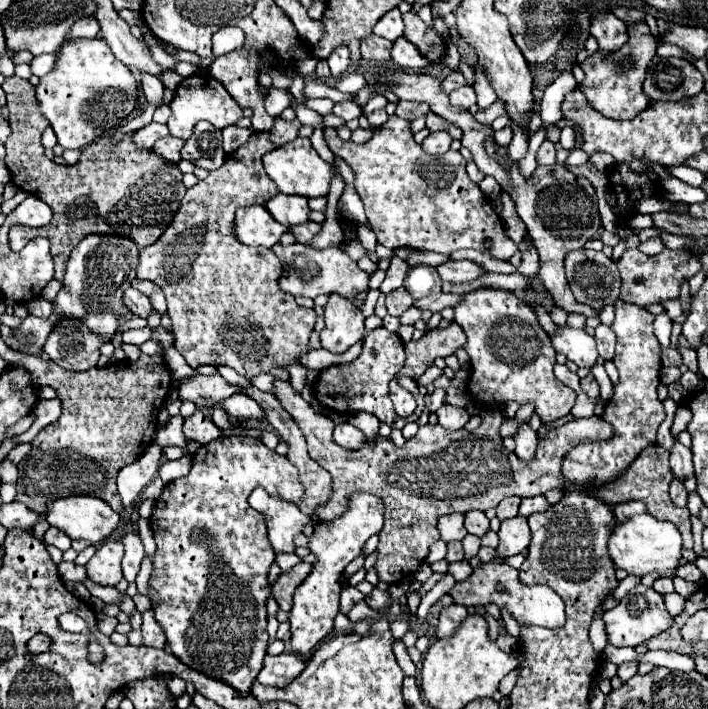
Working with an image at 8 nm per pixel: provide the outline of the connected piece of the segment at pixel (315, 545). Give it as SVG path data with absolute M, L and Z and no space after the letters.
M358 493L352 495L348 501L348 511L334 519L334 521L322 521L314 527L314 533L308 541L310 551L318 557L318 563L314 563L312 573L304 579L304 583L294 593L294 607L290 611L290 633L292 633L292 651L298 655L308 655L332 629L334 629L334 617L340 611L340 577L344 573L344 567L362 551L364 543L380 533L384 525L384 505L382 499L370 493Z

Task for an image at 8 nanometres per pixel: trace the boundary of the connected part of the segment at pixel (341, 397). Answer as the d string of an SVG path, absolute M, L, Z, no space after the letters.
M376 327L364 337L362 353L360 353L358 359L354 359L352 363L332 365L332 367L326 367L326 369L320 371L318 383L314 387L316 399L320 401L320 405L330 407L334 411L340 411L340 413L366 411L366 413L376 415L380 421L386 421L390 427L402 429L408 421L416 421L425 408L424 398L420 395L418 386L416 386L414 398L417 407L414 415L400 417L394 411L392 399L388 395L388 383L398 375L402 365L404 365L404 341L398 337L398 333L392 333L386 327Z

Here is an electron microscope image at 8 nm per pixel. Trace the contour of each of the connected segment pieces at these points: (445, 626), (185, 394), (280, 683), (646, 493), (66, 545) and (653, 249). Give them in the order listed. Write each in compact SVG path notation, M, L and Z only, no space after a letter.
M450 605L450 607L442 609L440 623L438 623L438 629L436 629L436 637L444 639L444 637L452 635L454 629L458 629L458 623L462 623L466 619L466 615L468 615L468 611L462 605Z
M220 373L216 375L190 375L180 379L178 383L178 399L192 401L196 407L212 407L234 395L234 391L242 391L222 379Z
M282 653L276 657L266 655L264 667L258 673L258 683L262 685L274 685L274 687L286 687L292 679L296 679L304 671L306 663L294 655L294 653Z
M650 445L646 447L638 459L630 465L630 469L626 471L626 475L622 475L620 479L616 479L616 483L612 485L606 485L602 487L596 495L600 499L604 499L606 503L612 503L612 505L618 505L618 503L626 503L626 501L632 501L632 499L638 499L638 501L644 501L646 503L646 509L652 517L660 519L660 521L670 521L678 527L678 531L682 533L682 541L684 541L684 549L692 549L692 523L690 523L690 511L688 509L682 509L678 505L672 503L670 495L668 495L668 487L672 483L672 469L668 465L668 451L660 445Z
M48 527L48 531L46 531L46 535L44 535L44 543L46 545L54 545L54 547L58 547L60 551L66 551L66 549L70 549L70 539L62 533L62 531L58 531L56 527Z
M654 237L654 239L646 241L646 243L642 243L638 249L640 249L642 253L646 253L646 255L658 255L658 253L662 253L666 247L664 247L664 241L662 241L660 237Z

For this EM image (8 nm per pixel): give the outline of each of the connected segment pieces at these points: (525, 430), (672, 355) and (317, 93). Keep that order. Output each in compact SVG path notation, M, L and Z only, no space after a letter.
M526 423L526 425L522 427L522 431L518 431L518 435L514 437L514 441L516 441L514 453L518 455L518 459L524 461L524 463L532 461L534 455L536 455L536 447L538 447L536 431L532 431L532 429L528 427L528 423Z
M674 347L662 349L662 359L664 359L664 365L674 365L674 367L682 365L682 357L680 357L680 353Z
M312 79L312 81L308 81L304 93L306 93L308 99L312 99L312 97L326 97L326 99L332 99L334 103L344 101L344 99L350 99L350 95L344 95L344 93L340 93L338 89L328 87L322 79Z

